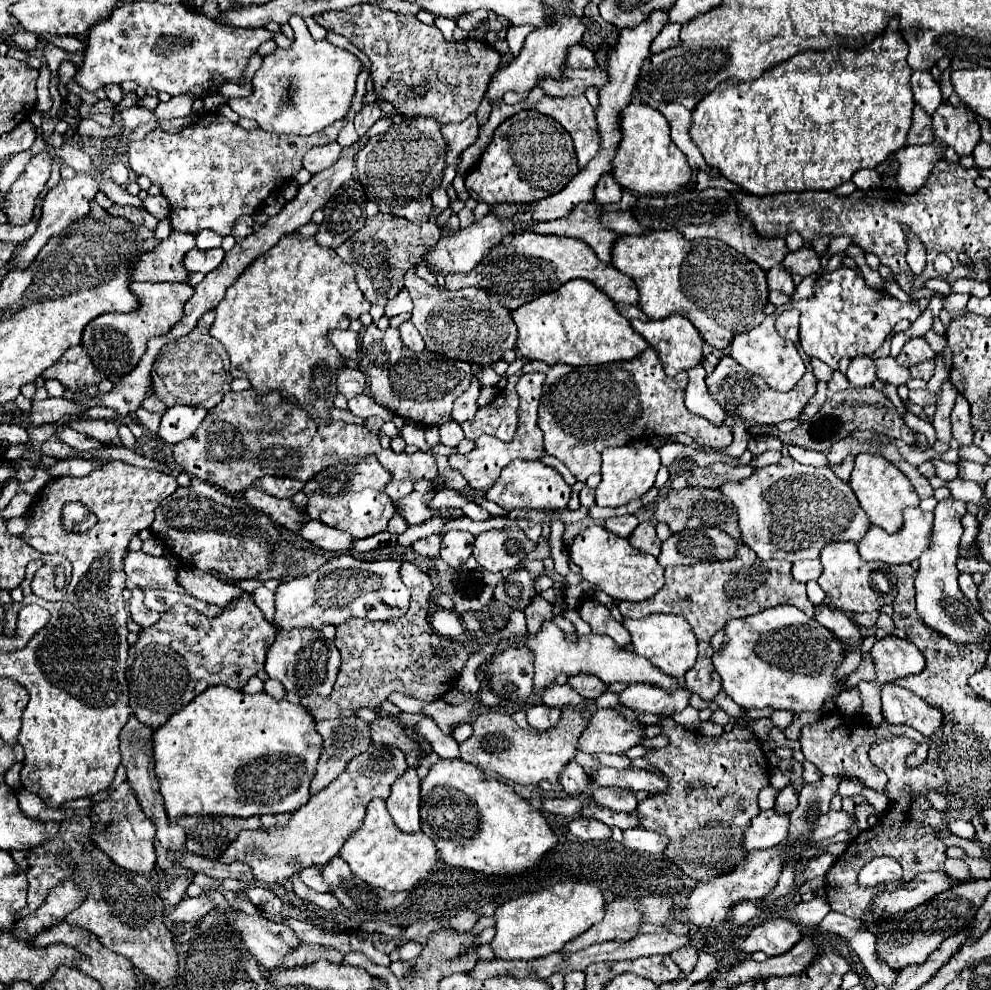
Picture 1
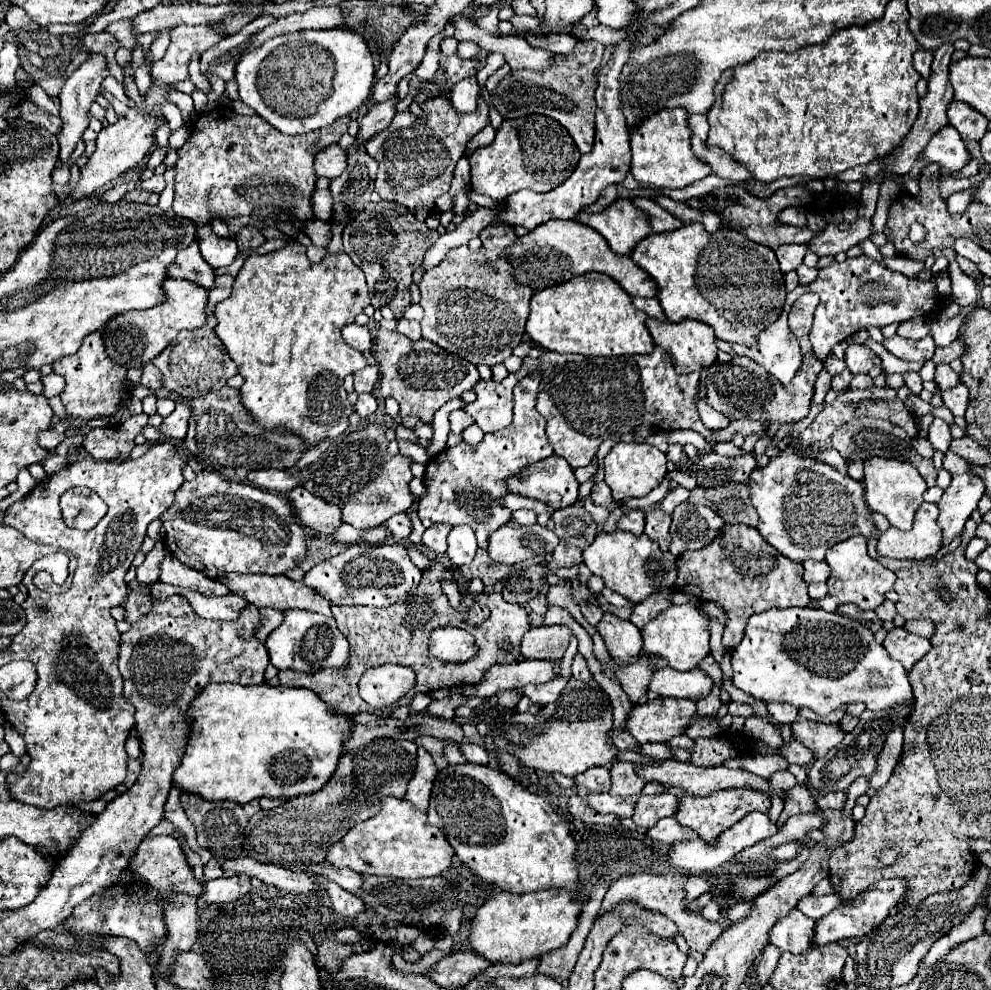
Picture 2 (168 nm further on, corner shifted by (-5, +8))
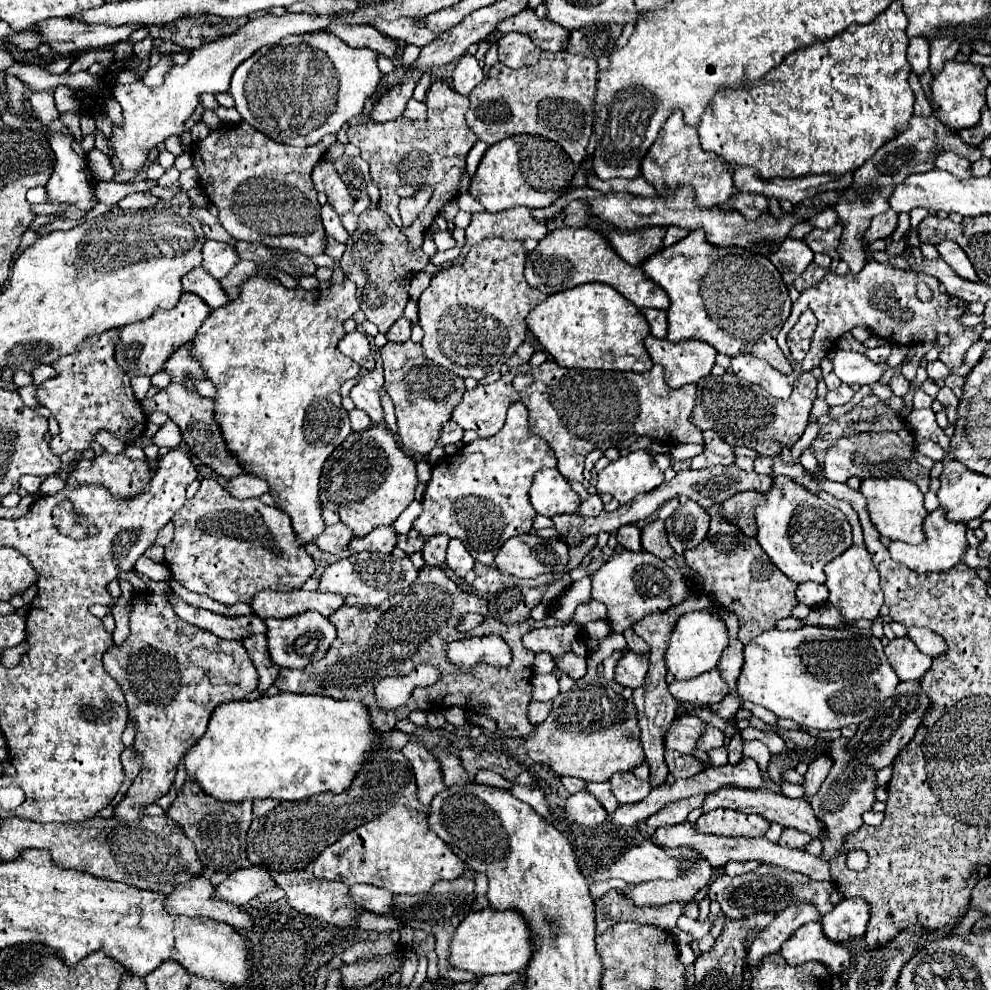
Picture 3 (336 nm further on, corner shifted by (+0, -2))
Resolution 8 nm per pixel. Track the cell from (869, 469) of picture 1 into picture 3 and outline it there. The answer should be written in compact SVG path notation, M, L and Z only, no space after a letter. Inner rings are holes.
M869 478L861 482L861 494L867 498L867 510L871 516L871 522L879 530L881 536L887 536L889 540L903 540L909 544L921 544L923 530L923 518L927 516L927 510L923 506L923 494L915 482L909 482L905 478Z

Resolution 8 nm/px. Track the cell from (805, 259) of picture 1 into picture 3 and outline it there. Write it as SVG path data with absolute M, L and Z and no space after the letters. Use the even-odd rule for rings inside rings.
M887 210L881 216L873 218L873 222L865 234L865 240L869 240L869 244L871 244L879 238L889 238L893 234L895 226L897 226L897 214L893 210Z

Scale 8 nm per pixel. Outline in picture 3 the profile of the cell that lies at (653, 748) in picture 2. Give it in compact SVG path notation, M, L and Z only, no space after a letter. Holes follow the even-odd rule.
M665 750L665 762L669 766L669 772L675 778L689 778L693 774L699 774L703 770L703 764L699 760L695 760L693 756L685 756L681 752L669 752Z

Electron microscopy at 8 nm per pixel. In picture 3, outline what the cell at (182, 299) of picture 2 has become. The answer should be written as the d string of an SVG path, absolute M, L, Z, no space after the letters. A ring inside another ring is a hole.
M183 292L177 306L171 310L157 310L151 318L143 322L135 322L119 328L119 342L115 348L117 364L133 378L133 376L153 376L161 372L167 358L181 346L195 338L201 324L209 316L211 308L197 296Z

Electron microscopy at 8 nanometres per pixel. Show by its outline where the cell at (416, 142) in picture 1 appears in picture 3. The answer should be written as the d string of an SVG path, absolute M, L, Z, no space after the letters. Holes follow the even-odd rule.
M437 80L427 92L425 104L429 110L425 120L411 120L405 116L385 124L367 120L365 124L349 126L347 130L349 142L361 150L361 158L371 166L371 178L381 192L379 208L385 210L391 220L403 228L411 240L411 248L419 248L423 244L423 234L443 204L459 194L459 178L465 170L465 156L477 142L477 134L469 128L469 124L465 124L465 112L469 110L467 96L453 92L445 80ZM423 186L431 186L433 196L423 212L415 218L415 222L411 226L403 226L397 204L401 198L413 196Z

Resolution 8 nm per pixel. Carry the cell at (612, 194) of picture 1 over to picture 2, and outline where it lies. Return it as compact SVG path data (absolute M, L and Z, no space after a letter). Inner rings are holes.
M608 186L608 188L600 194L600 198L598 198L594 204L590 204L584 212L588 212L588 214L602 212L606 206L610 206L610 204L616 200L616 196L618 196L618 186Z

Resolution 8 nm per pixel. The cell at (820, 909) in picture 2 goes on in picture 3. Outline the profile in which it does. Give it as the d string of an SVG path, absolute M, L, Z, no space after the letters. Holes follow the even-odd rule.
M793 904L789 908L785 908L783 912L777 914L777 918L771 922L771 926L761 932L751 948L749 948L749 966L757 966L761 964L761 960L773 952L779 952L781 944L803 924L807 922L821 922L821 914L817 912L817 908L813 908L813 904Z

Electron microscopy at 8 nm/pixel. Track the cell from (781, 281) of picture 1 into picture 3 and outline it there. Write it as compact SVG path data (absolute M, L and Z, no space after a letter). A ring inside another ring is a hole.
M787 238L783 244L779 244L775 250L771 250L767 254L767 258L781 272L781 278L787 284L791 284L813 262L813 252L803 240Z

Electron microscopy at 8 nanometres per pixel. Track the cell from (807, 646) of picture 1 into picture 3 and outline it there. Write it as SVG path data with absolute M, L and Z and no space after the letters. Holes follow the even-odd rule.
M803 626L797 630L781 632L771 628L761 636L755 636L745 646L745 662L737 678L737 694L743 700L761 704L779 718L791 718L797 724L815 730L833 730L847 724L859 724L877 712L877 702L893 696L899 684L897 674L889 666L881 642L865 632L849 632L821 626Z

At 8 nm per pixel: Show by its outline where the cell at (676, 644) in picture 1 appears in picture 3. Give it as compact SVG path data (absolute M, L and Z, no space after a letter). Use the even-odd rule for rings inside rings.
M707 610L683 614L675 622L675 628L669 636L669 646L665 650L667 672L673 674L677 680L681 680L681 678L695 678L707 670L713 670L725 646L727 646L727 626L719 616L709 614Z

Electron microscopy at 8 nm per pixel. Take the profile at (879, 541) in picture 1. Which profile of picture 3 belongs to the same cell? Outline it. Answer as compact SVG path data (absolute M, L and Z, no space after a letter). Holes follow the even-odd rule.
M937 508L935 512L931 512L925 522L923 522L923 532L925 532L925 540L917 546L913 544L905 544L905 542L891 542L887 546L891 558L899 564L905 564L907 568L915 570L915 572L941 572L941 570L949 570L953 568L953 564L959 562L967 540L965 540L965 524L957 524L957 522L949 522L945 520L945 514L941 508Z

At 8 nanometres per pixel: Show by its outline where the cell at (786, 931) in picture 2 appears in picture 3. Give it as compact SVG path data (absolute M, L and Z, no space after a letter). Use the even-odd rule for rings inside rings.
M819 922L801 926L781 946L781 956L791 966L805 964L809 960L823 962L833 974L841 974L851 966L851 952L845 944L835 944L825 938Z

